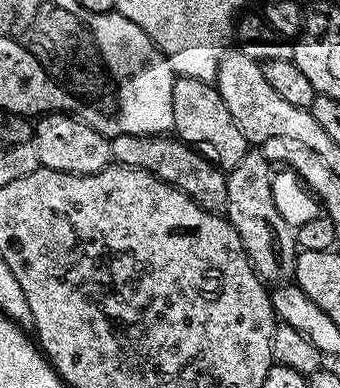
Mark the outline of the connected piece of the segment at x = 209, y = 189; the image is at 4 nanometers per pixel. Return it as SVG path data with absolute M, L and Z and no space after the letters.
M119 134L110 139L109 145L113 155L112 163L122 164L128 168L141 168L144 172L150 172L155 178L187 194L201 208L206 208L209 212L220 213L228 205L228 175L215 167L210 160L200 156L190 144L185 144L169 134L160 136Z

